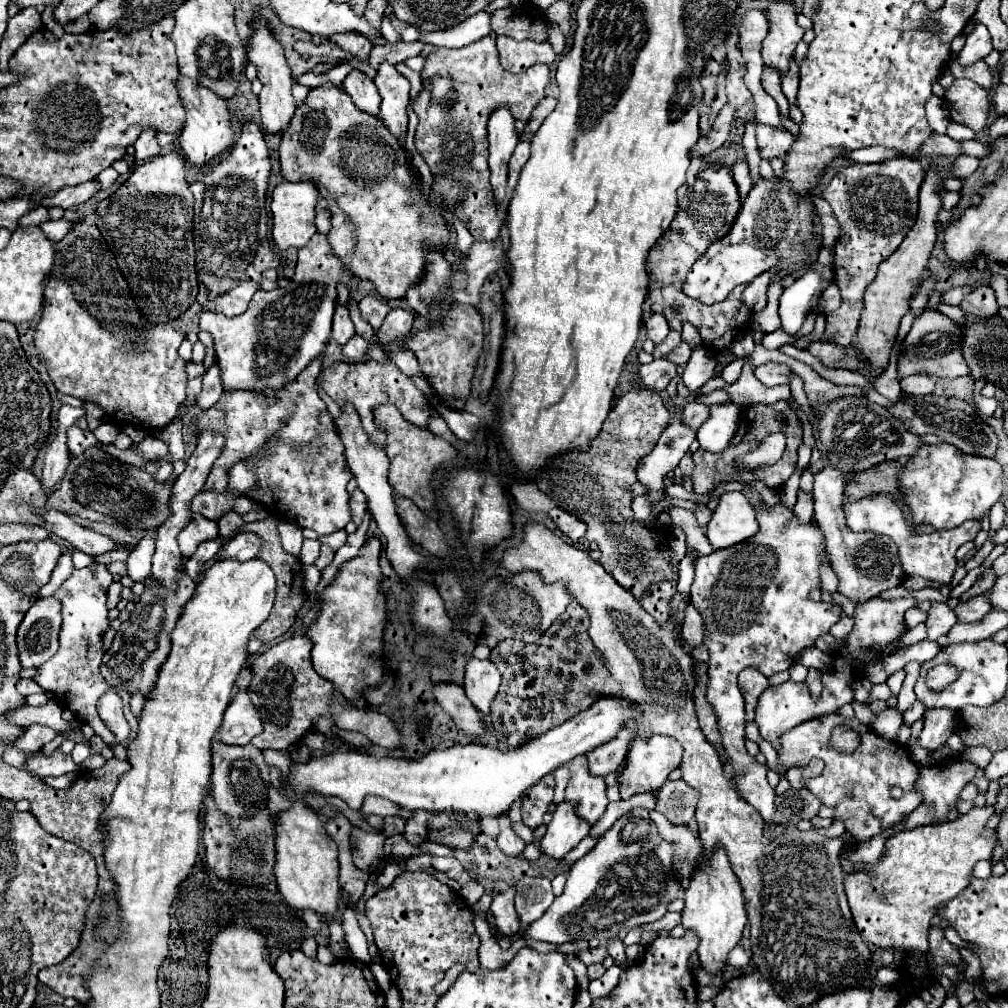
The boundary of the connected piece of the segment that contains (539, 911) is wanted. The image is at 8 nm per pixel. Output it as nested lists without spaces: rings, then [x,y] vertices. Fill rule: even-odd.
[[[523,878],[517,884],[517,894],[515,894],[515,908],[521,918],[523,928],[541,918],[545,910],[553,904],[555,896],[551,892],[551,880],[547,878]]]

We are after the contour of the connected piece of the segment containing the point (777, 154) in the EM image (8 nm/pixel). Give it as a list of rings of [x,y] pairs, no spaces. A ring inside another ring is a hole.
[[[757,124],[757,144],[759,144],[761,158],[765,158],[765,160],[783,158],[793,144],[793,136],[787,130]]]

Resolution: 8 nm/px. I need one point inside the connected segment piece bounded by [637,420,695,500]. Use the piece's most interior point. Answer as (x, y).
(677, 437)

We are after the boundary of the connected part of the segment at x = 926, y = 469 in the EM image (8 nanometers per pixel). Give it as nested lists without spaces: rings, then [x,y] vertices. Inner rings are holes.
[[[925,444],[901,470],[901,486],[905,488],[913,524],[931,524],[935,530],[951,530],[965,520],[979,520],[999,500],[1003,468],[993,458],[971,456],[951,444]]]

